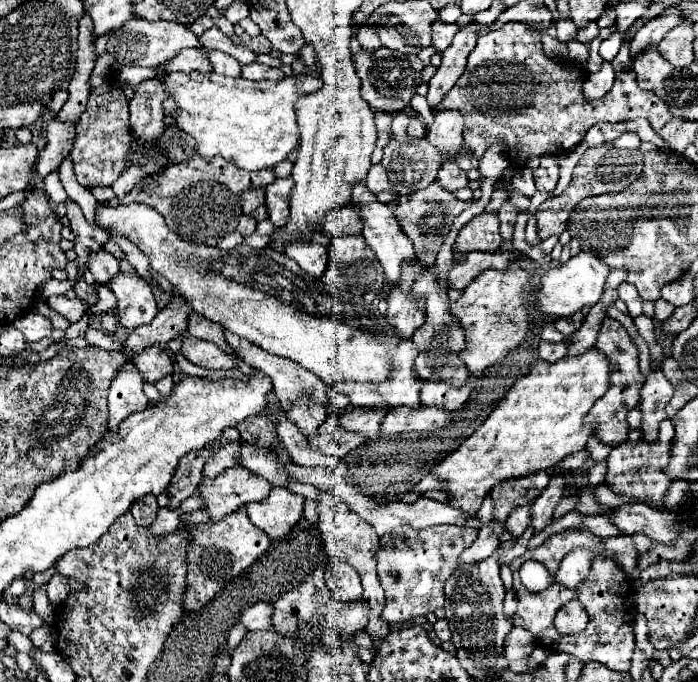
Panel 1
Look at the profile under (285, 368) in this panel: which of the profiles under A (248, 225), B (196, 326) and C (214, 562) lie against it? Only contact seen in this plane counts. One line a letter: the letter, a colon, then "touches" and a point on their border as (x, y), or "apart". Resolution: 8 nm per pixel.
A: apart
B: touches (226, 340)
C: apart

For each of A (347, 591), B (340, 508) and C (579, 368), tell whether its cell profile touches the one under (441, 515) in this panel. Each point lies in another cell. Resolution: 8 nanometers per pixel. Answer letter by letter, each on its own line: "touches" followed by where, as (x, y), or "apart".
A: apart
B: touches (361, 517)
C: touches (461, 509)

